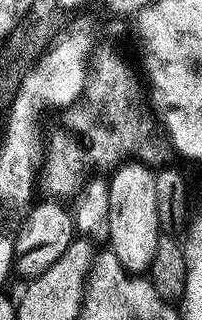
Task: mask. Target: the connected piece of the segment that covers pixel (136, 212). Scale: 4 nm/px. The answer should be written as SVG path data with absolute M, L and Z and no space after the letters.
M128 161L112 170L107 183L109 193L110 254L121 261L121 265L132 273L150 272L153 253L161 237L157 217L157 185L155 171L138 161Z

